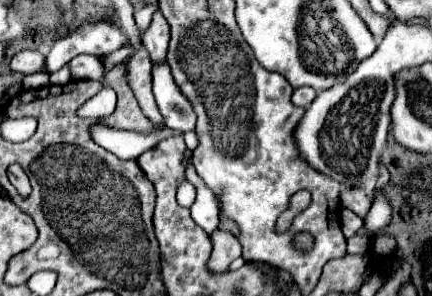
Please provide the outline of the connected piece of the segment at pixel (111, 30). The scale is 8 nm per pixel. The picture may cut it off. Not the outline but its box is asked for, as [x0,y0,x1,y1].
[45,23,125,73]

